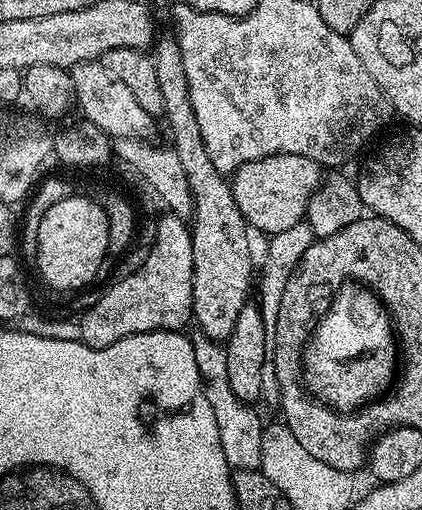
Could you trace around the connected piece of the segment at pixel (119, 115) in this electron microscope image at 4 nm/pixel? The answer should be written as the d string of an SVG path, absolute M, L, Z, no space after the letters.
M99 60L95 62L83 62L71 67L72 90L75 94L74 102L85 119L94 123L109 139L118 138L142 138L145 140L153 137L156 130L157 119L150 112L146 112L138 105L138 100L128 89L106 68L102 68Z

